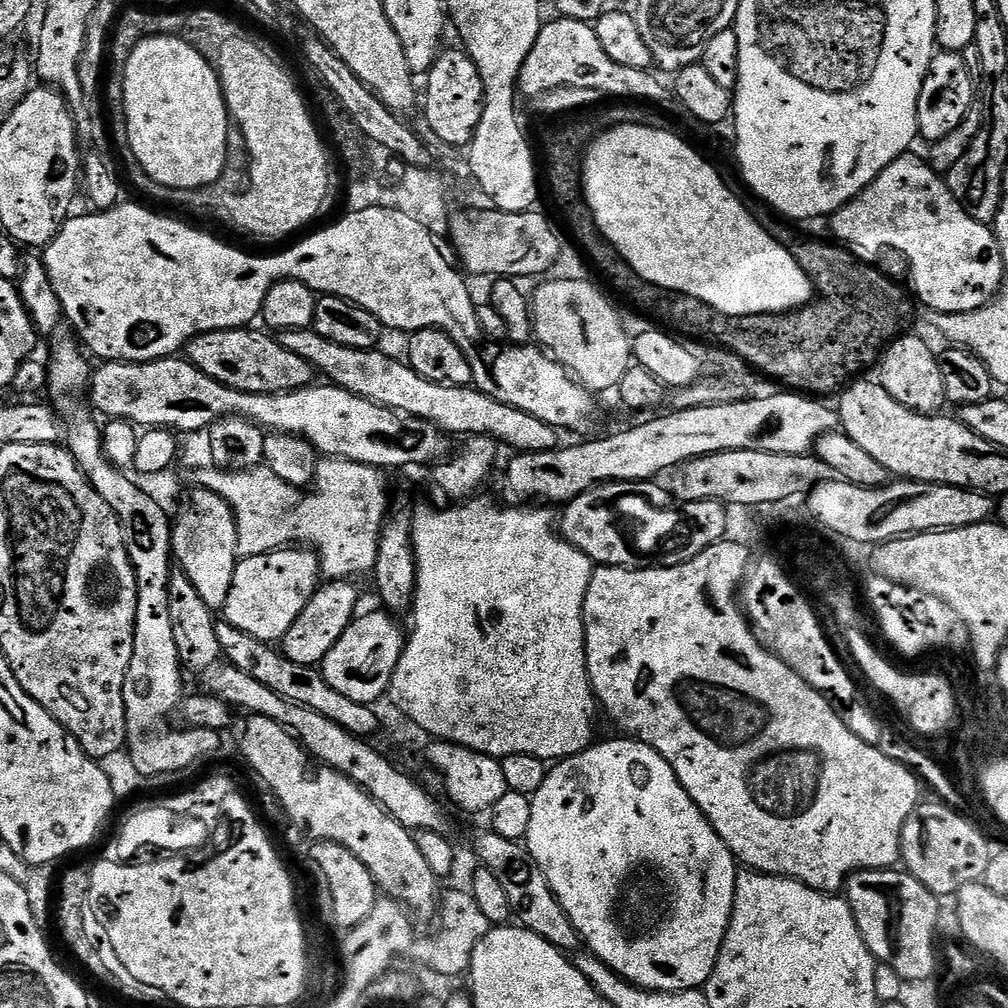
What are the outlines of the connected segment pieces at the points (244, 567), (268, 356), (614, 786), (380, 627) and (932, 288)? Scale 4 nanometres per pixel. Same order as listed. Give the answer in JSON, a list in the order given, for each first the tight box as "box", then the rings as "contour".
[{"box":[223,546,321,642],"contour":[[[304,546],[277,548],[275,552],[263,552],[261,556],[243,557],[234,570],[234,582],[230,582],[230,598],[226,598],[223,619],[254,638],[279,642],[286,630],[294,626],[294,618],[302,614],[321,580],[316,554]]]},{"box":[186,327,314,392],"contour":[[[247,327],[227,328],[225,332],[207,332],[194,336],[186,346],[186,359],[198,370],[202,370],[202,374],[239,392],[293,392],[299,388],[307,388],[313,383],[314,369],[310,362],[306,362],[306,358],[290,354],[290,350],[281,346],[279,339],[272,337],[271,340],[267,331],[248,331],[252,330]]]},{"box":[526,739,738,990],"contour":[[[620,739],[624,740],[593,743],[584,752],[568,756],[549,767],[546,782],[542,782],[542,787],[530,798],[532,813],[526,847],[534,862],[538,862],[546,882],[550,882],[550,890],[558,898],[562,910],[566,910],[570,922],[574,922],[574,930],[578,930],[583,947],[602,962],[606,962],[606,966],[610,966],[612,972],[628,980],[633,986],[667,986],[672,990],[700,990],[707,984],[718,962],[722,942],[728,933],[734,908],[738,861],[726,846],[726,842],[722,842],[714,826],[710,826],[710,822],[690,798],[688,791],[680,785],[666,758],[662,758],[662,754],[658,754],[656,749],[643,744],[641,740]]]},{"box":[322,611,405,704],"contour":[[[383,611],[357,615],[347,630],[334,642],[334,650],[326,654],[322,671],[324,680],[330,682],[338,694],[346,694],[354,702],[371,704],[386,695],[394,670],[404,653],[405,633],[400,633],[397,617]]]},{"box":[830,154,1006,312],"contour":[[[913,154],[897,158],[870,186],[866,186],[848,204],[833,212],[830,217],[832,232],[841,245],[852,250],[880,252],[883,248],[893,248],[908,259],[908,276],[912,279],[915,299],[925,304],[925,309],[933,312],[973,312],[996,299],[1005,287],[1004,268],[1006,261],[1000,253],[996,233],[989,225],[978,222],[966,214],[966,210],[956,201],[949,190],[945,177],[935,172],[927,159],[920,160]]]}]

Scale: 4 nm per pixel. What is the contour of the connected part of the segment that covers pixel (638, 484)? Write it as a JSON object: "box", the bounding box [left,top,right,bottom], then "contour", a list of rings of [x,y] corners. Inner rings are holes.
{"box":[558,480,670,568],"contour":[[[638,480],[635,482],[613,482],[611,484],[597,484],[596,487],[578,494],[578,498],[569,500],[563,505],[558,516],[558,531],[564,541],[586,554],[586,558],[592,560],[593,565],[605,568],[630,568],[633,567],[633,549],[629,541],[624,541],[620,528],[616,525],[618,513],[614,507],[616,501],[624,495],[637,495],[644,498],[652,510],[667,509],[670,502],[670,492],[664,484],[651,480]]]}

